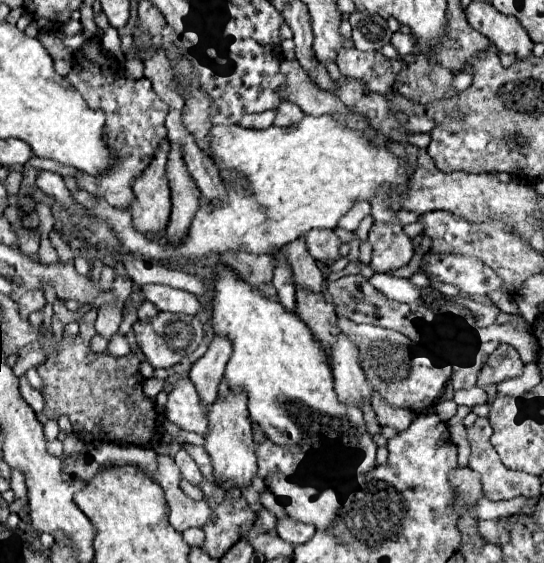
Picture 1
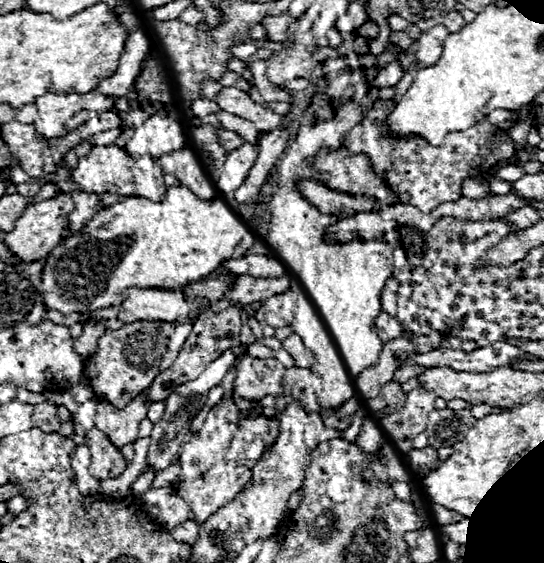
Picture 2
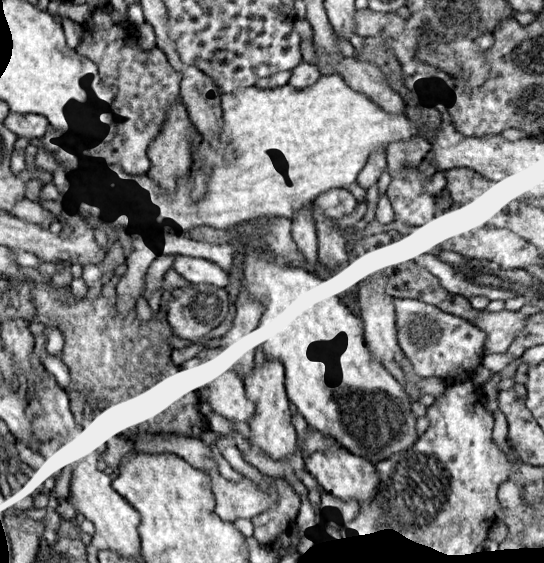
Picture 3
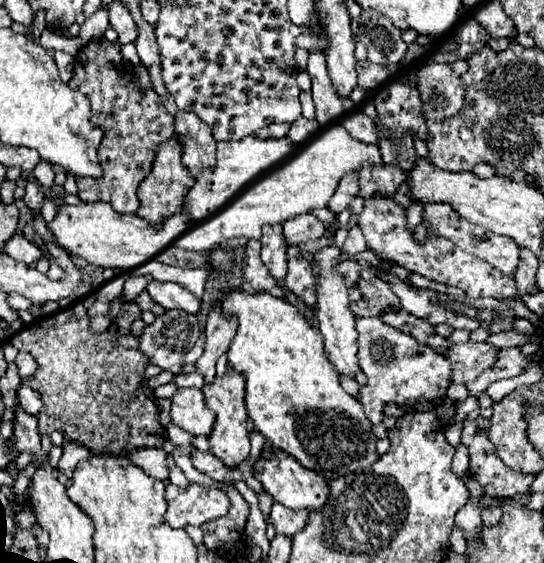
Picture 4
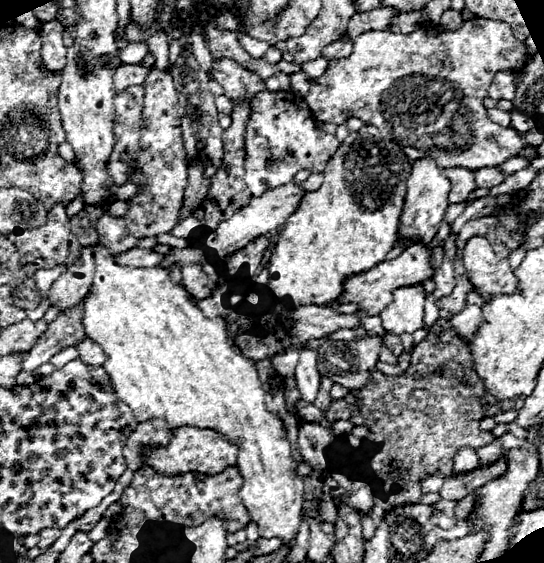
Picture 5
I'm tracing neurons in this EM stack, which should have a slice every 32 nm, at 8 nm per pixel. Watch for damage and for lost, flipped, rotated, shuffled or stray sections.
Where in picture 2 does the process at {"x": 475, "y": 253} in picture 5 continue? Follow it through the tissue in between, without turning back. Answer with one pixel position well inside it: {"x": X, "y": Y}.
{"x": 52, "y": 111}

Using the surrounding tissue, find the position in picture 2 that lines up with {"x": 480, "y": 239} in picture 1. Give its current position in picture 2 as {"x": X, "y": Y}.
{"x": 237, "y": 467}

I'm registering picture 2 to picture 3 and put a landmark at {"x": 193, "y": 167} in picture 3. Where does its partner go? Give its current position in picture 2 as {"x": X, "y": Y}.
{"x": 335, "y": 194}

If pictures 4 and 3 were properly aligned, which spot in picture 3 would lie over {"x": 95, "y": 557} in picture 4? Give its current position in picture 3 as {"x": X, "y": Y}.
{"x": 143, "y": 549}

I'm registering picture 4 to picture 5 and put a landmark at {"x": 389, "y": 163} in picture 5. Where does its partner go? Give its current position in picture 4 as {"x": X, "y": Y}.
{"x": 334, "y": 460}

